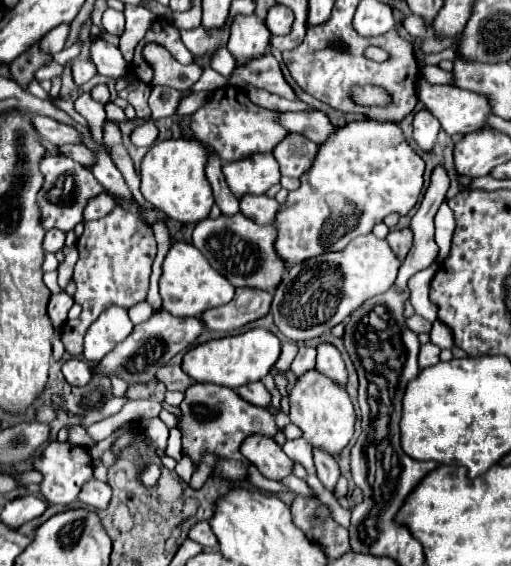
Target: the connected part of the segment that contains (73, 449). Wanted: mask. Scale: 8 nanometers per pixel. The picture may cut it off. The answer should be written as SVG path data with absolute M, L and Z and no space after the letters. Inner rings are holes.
M49 442L39 458L33 458L33 468L43 474L39 484L41 494L49 504L71 504L77 500L77 494L85 482L93 478L93 460L89 456L89 448L83 448L73 442Z

